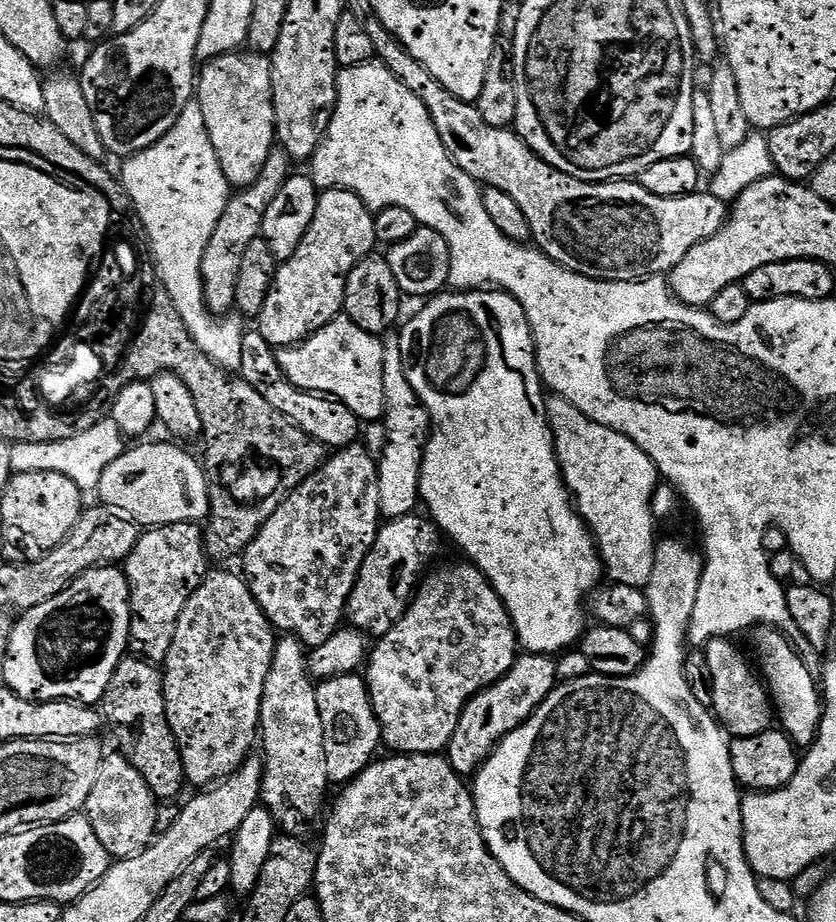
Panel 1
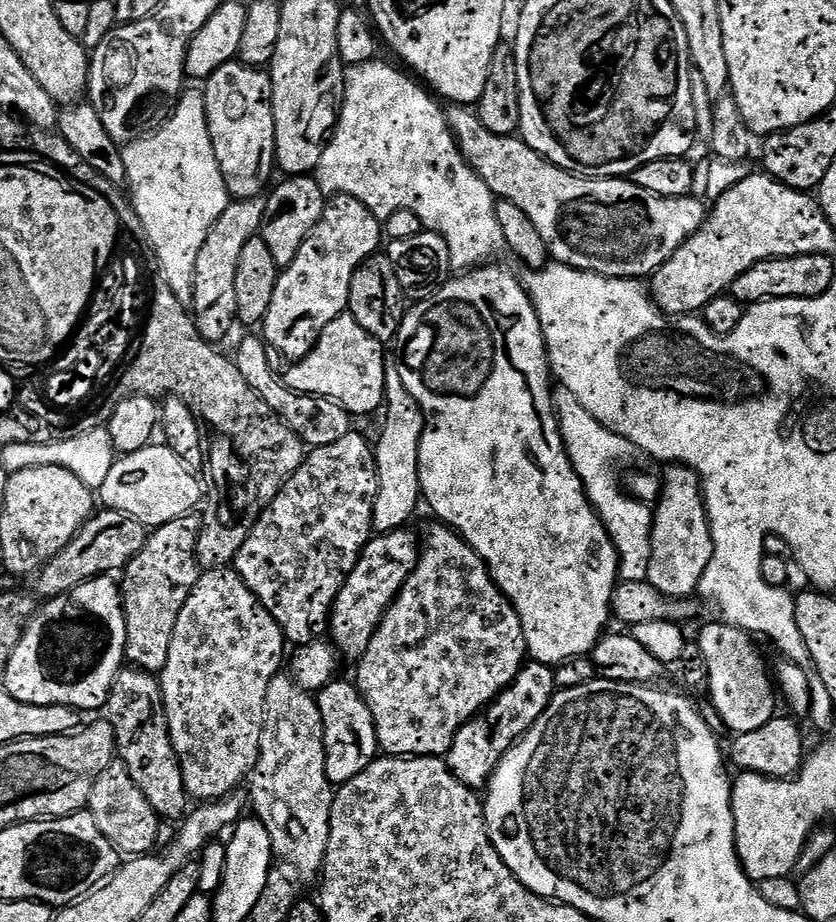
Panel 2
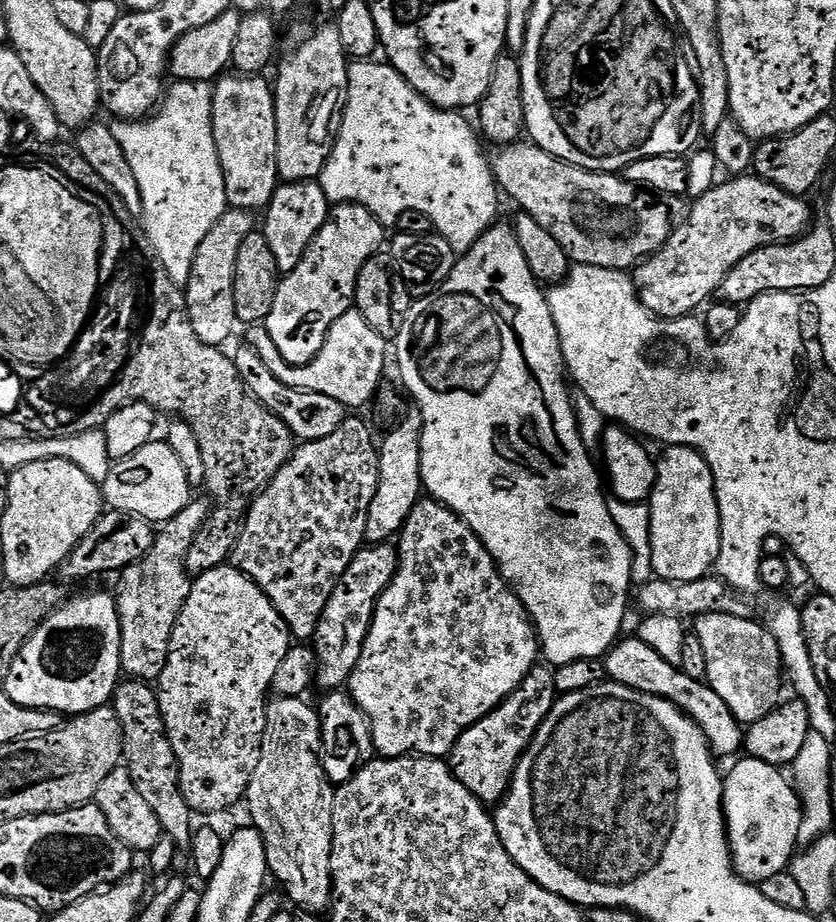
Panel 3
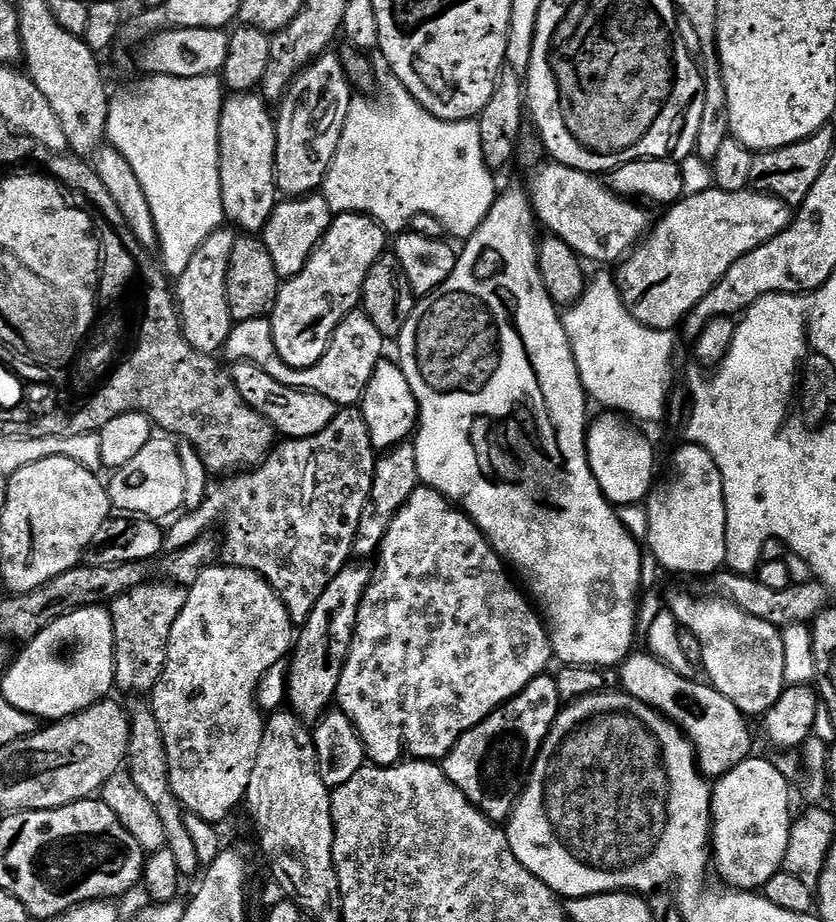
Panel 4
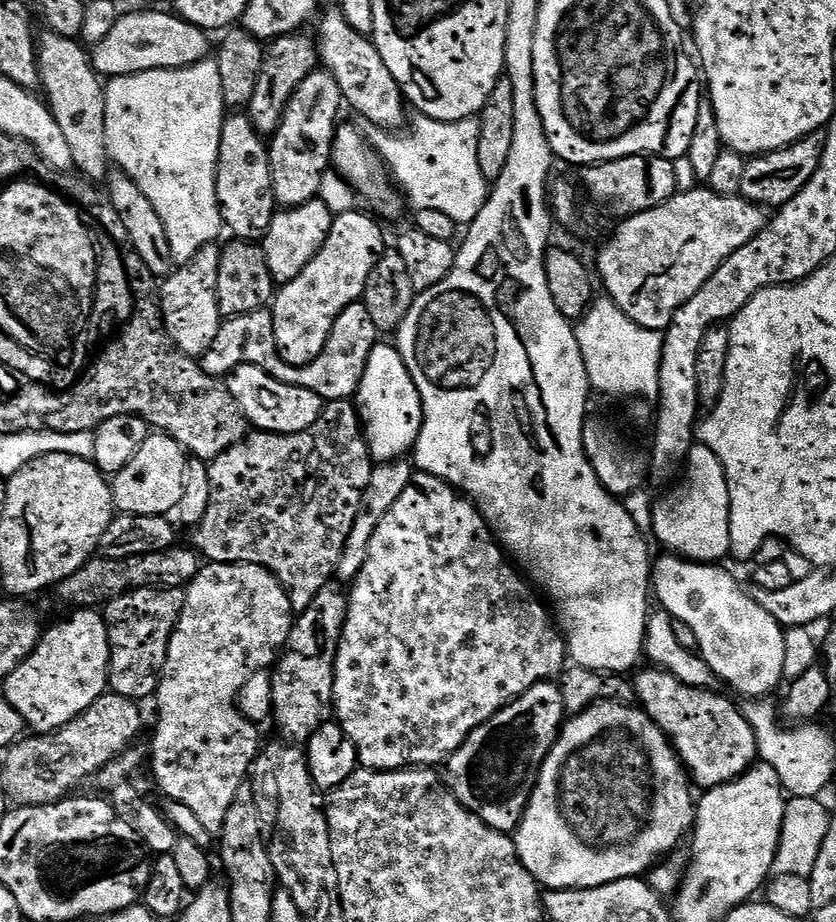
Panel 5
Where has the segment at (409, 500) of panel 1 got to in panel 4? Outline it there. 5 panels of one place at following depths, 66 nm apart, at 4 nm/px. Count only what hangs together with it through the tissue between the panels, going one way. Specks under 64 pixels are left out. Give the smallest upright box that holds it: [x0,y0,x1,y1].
[352,443,420,557]

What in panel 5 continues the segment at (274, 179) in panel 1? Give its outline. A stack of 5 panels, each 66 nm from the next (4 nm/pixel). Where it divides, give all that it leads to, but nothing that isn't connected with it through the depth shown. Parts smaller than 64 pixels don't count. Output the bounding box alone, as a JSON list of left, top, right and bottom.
[158,243,222,358]

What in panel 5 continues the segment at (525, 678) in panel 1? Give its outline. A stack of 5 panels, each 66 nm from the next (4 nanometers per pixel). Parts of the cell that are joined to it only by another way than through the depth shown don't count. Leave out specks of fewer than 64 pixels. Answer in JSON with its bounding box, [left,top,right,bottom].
[442,682,566,833]

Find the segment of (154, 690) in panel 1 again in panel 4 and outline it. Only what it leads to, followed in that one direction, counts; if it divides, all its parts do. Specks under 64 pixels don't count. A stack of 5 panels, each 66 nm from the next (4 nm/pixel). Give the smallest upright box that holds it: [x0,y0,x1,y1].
[126,698,202,878]

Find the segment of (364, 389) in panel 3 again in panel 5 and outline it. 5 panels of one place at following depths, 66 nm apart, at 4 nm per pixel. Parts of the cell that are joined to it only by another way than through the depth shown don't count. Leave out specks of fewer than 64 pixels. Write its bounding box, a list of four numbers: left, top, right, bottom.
[202,302,378,402]

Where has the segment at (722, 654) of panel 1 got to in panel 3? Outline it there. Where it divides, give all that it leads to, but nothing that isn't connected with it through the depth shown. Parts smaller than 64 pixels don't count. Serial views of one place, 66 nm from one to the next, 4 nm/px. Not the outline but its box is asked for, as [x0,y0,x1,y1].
[694,612,782,726]

